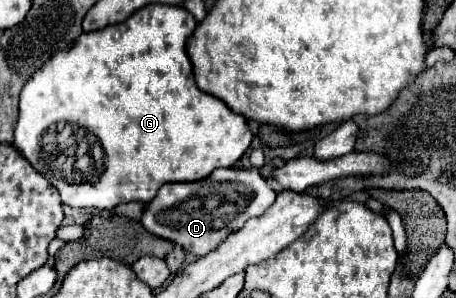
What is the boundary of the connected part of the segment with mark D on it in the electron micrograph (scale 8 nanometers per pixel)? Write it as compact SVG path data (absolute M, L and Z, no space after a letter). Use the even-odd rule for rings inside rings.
M215 169L201 181L165 183L147 205L141 223L149 233L181 245L199 259L215 251L231 233L237 233L247 219L263 215L275 197L277 193L255 169Z

